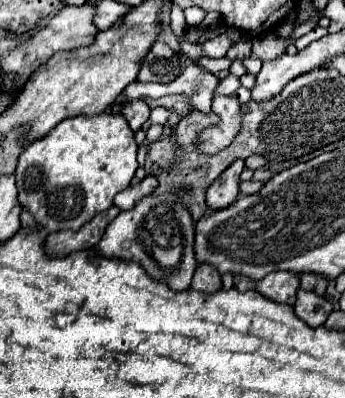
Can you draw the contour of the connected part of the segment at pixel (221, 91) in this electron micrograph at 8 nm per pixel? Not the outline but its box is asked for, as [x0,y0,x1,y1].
[215,73,241,95]

